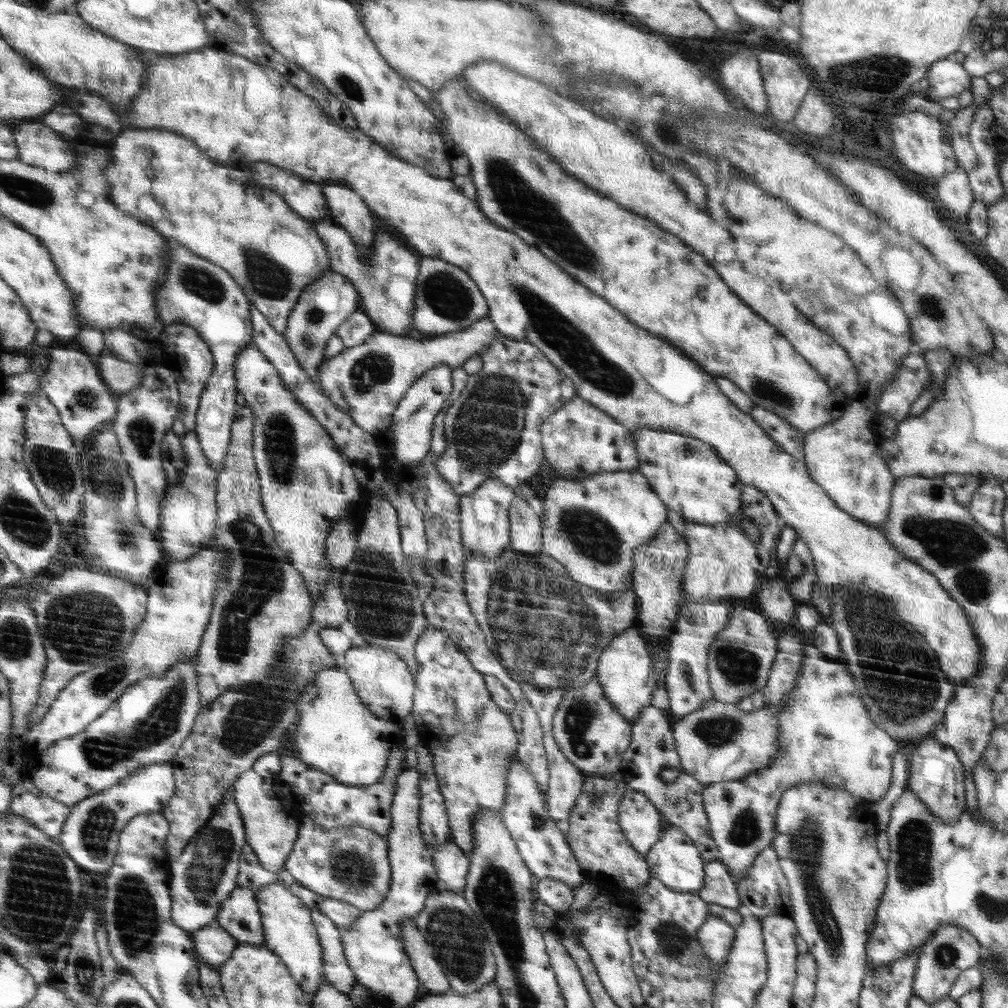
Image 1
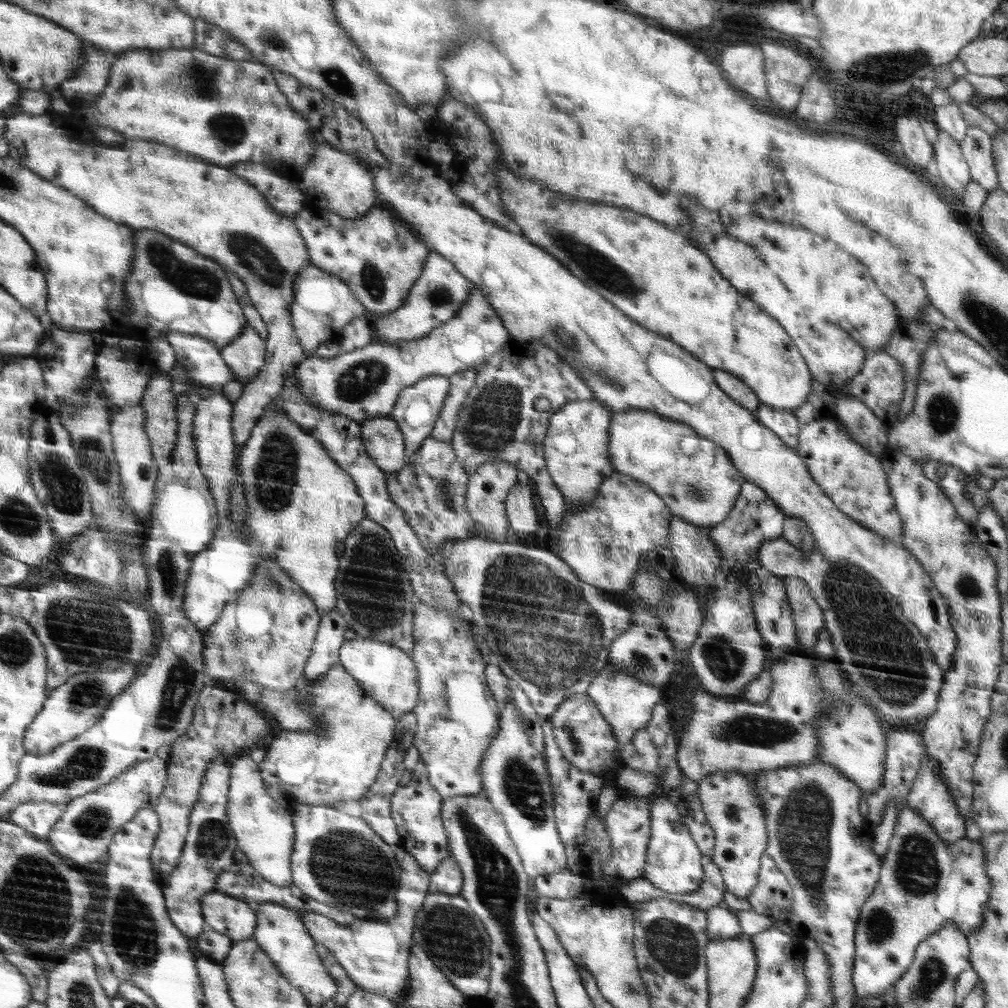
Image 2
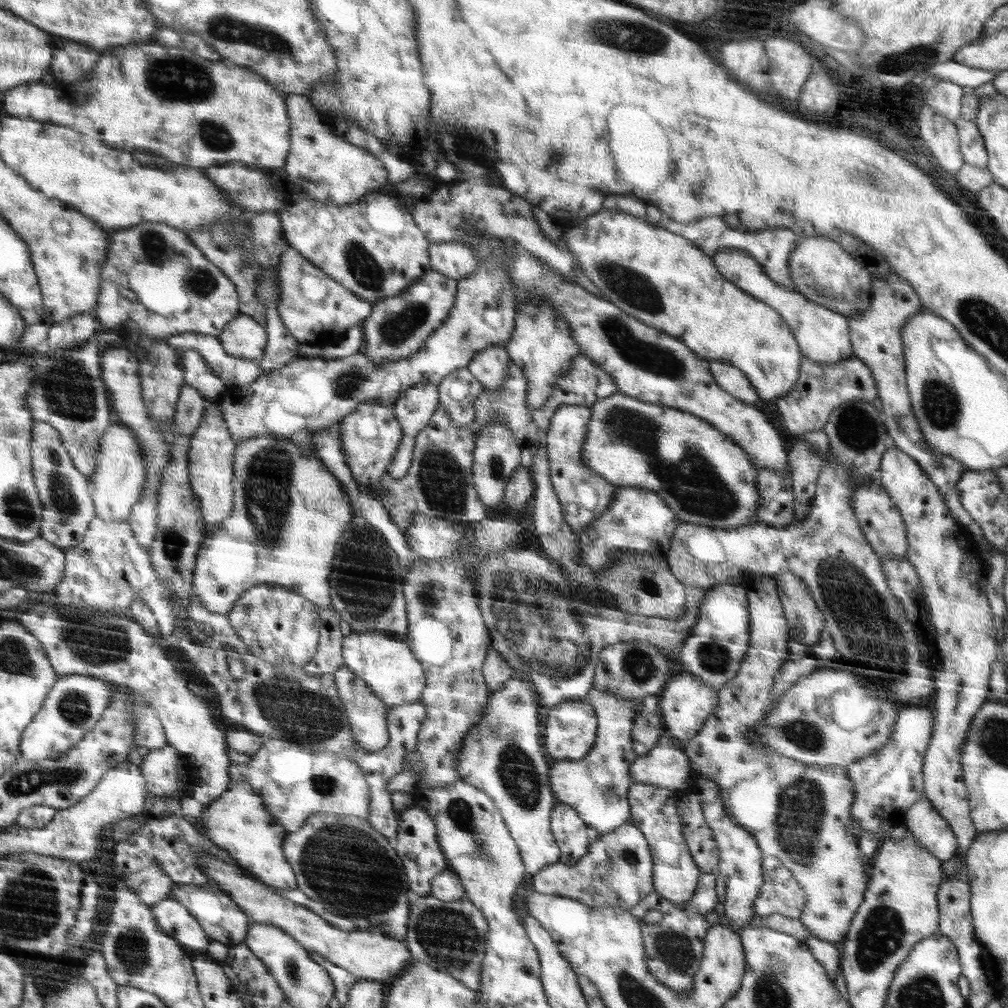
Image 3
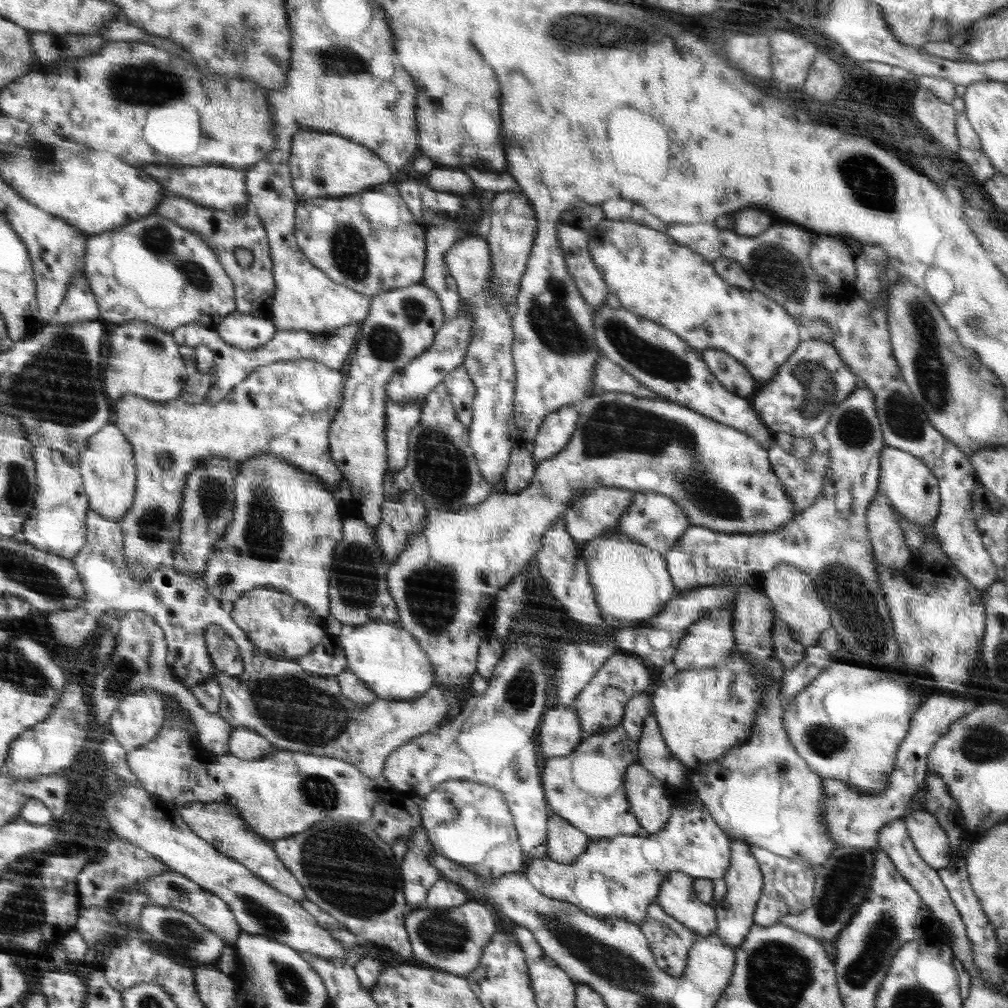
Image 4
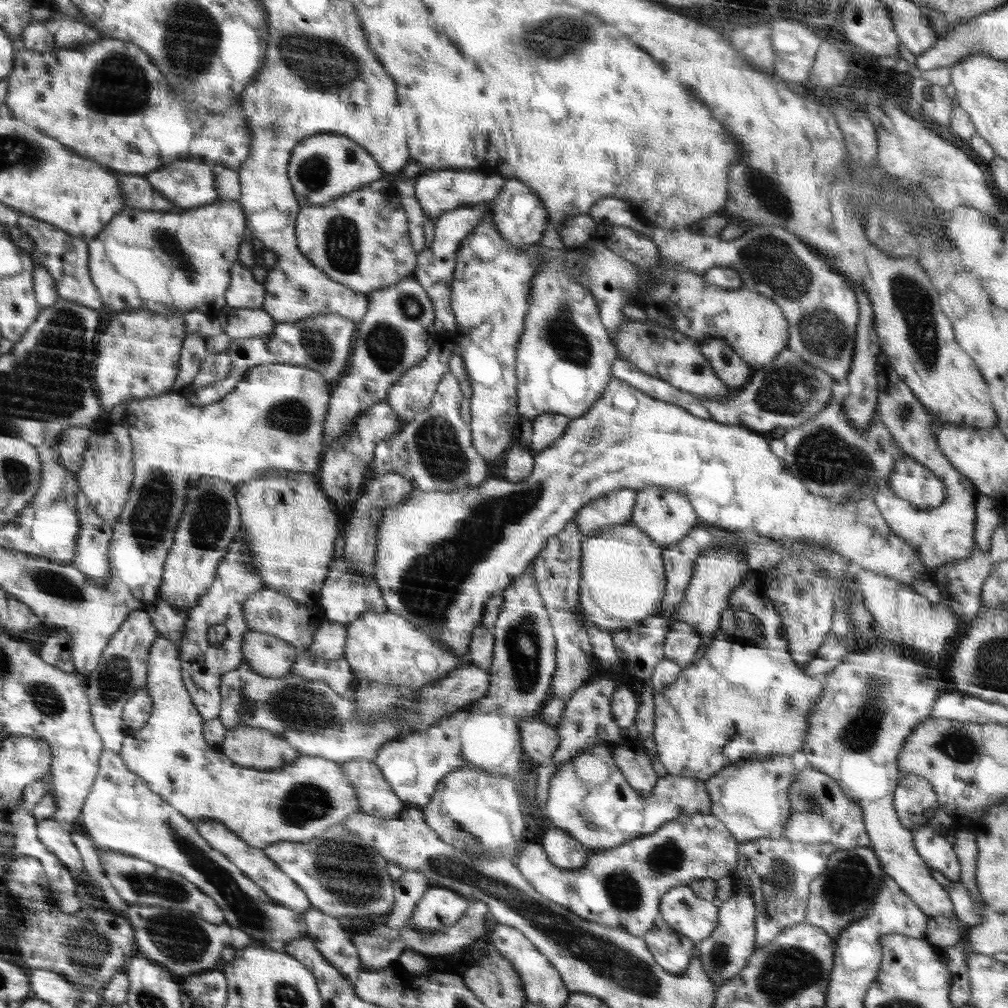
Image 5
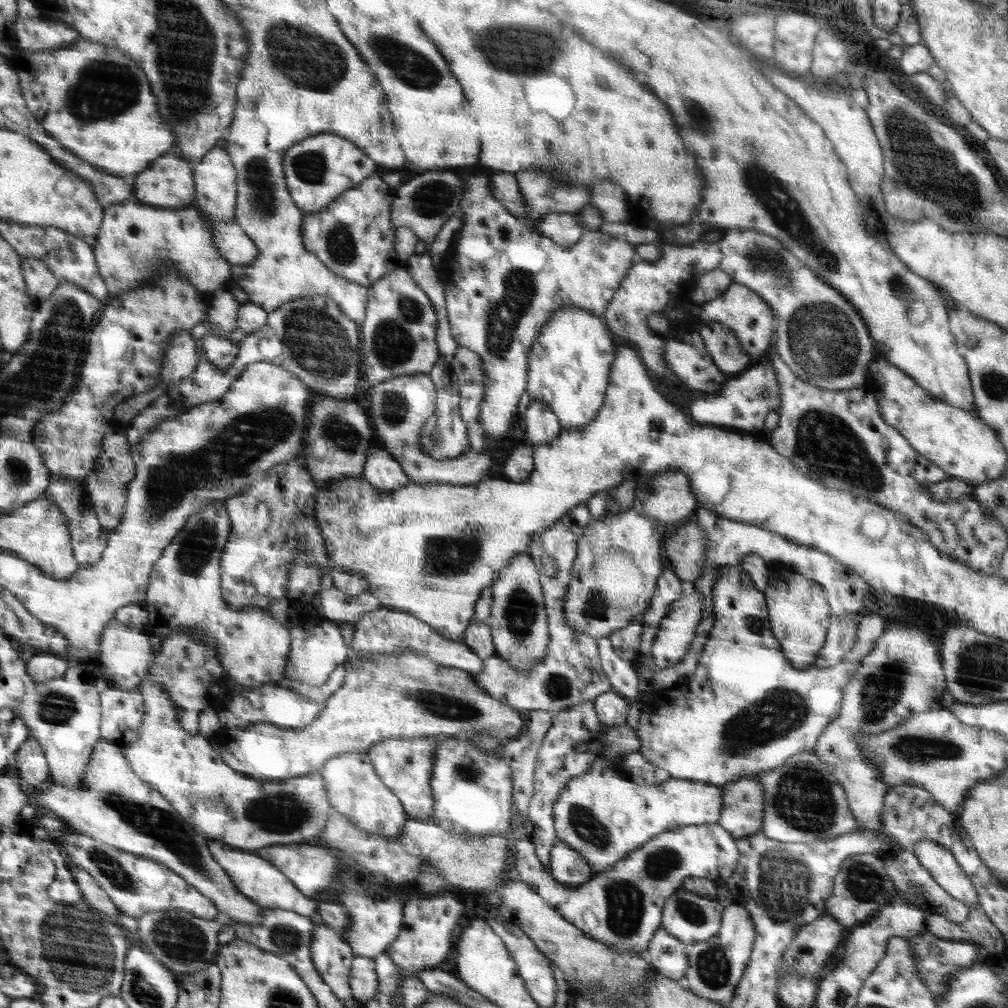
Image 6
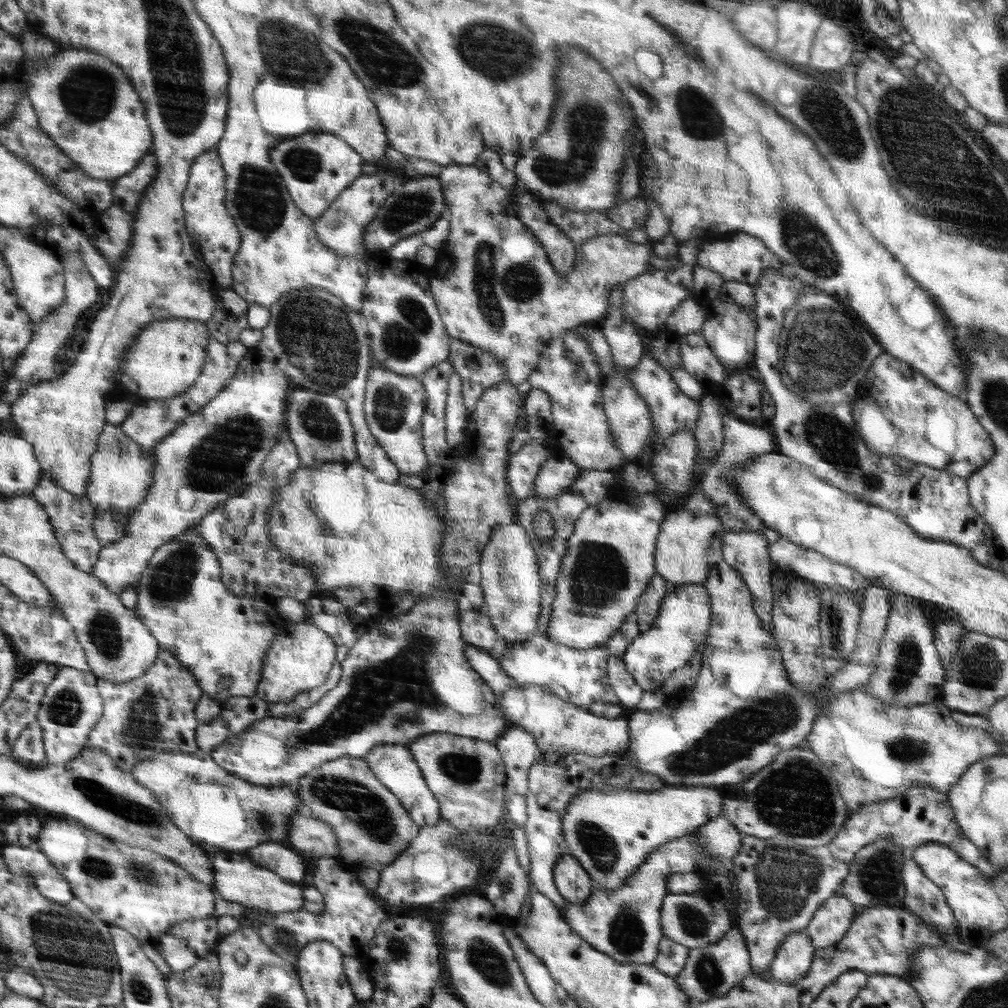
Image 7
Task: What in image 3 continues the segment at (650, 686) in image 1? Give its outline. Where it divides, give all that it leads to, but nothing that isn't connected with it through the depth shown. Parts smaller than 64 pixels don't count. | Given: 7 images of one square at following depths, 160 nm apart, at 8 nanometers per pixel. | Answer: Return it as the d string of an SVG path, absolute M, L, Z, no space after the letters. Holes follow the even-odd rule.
M592 687L587 701L596 706L600 714L600 738L596 738L596 750L588 758L576 761L556 760L552 764L552 791L560 803L571 806L587 823L592 834L606 834L631 820L628 790L631 786L630 765L637 758L632 750L632 728L642 701L617 698L607 690ZM588 768L588 770L586 770ZM598 770L598 772L594 772Z

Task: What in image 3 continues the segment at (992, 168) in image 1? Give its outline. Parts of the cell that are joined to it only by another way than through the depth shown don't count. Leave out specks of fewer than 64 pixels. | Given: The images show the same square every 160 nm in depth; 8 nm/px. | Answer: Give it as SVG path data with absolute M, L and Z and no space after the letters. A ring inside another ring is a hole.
M960 116L956 119L957 133L963 160L974 166L987 166L987 150L976 123Z

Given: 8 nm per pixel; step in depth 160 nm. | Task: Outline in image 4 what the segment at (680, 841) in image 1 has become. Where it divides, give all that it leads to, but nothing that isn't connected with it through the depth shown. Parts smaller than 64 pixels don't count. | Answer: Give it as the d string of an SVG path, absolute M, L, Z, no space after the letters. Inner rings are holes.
M638 762L626 770L625 787L631 810L641 824L640 834L666 828L673 806L664 796L664 784ZM672 874L668 882L664 882L664 890L659 890L659 901L657 902L663 910L678 922L682 922L690 930L694 930L700 937L708 938L715 934L718 929L718 919L715 915L713 904L702 902L694 890L695 878L689 874Z

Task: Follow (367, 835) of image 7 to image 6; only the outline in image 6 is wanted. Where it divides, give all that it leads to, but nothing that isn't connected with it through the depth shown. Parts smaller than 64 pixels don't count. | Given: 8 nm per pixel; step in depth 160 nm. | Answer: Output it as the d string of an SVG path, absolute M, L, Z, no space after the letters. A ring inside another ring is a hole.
M342 754L332 758L321 770L324 787L331 800L331 808L340 814L345 814L362 830L381 836L399 836L408 821L407 811L400 803L398 796L390 791L370 763L367 754Z

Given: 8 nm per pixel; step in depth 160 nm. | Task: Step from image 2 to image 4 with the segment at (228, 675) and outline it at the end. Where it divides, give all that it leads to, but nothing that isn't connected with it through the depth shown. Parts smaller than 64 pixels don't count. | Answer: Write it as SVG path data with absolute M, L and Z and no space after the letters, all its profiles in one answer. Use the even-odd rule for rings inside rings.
M272 587L255 588L244 593L233 602L231 614L259 650L274 659L306 658L325 635L325 617L316 614L315 610L299 599L292 598L292 595Z

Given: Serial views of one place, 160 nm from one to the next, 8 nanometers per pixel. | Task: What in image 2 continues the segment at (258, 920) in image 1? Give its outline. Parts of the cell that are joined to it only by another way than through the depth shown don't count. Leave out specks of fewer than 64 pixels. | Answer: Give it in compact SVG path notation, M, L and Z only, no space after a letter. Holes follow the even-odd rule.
M220 891L199 898L206 927L228 935L234 943L254 938L258 915L254 904Z

